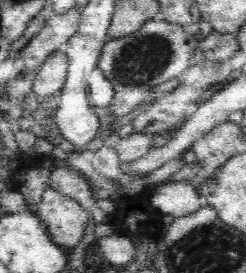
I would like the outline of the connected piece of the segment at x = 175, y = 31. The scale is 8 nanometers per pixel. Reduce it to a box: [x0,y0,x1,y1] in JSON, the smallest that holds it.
[98,17,197,118]

